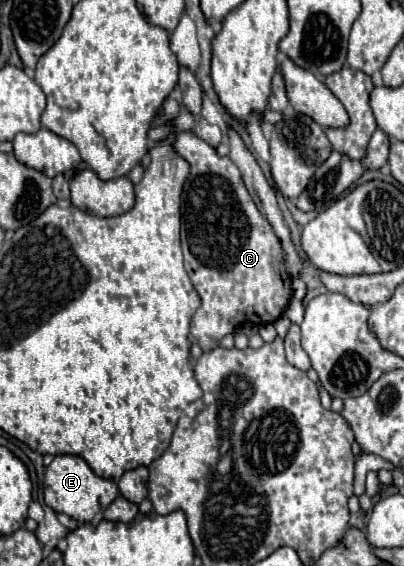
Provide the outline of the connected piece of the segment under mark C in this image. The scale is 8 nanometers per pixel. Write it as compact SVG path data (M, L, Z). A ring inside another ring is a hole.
M180 131L174 137L174 151L184 157L190 165L190 175L184 183L182 191L182 251L184 251L184 267L192 279L194 289L202 297L202 305L192 317L190 325L190 343L198 343L202 351L216 349L220 341L232 333L236 325L242 321L250 321L254 325L266 325L276 321L290 303L290 275L284 265L284 253L280 239L272 231L268 219L260 213L256 203L252 201L238 167L230 161L230 157L220 157L214 147L196 137L192 131Z

